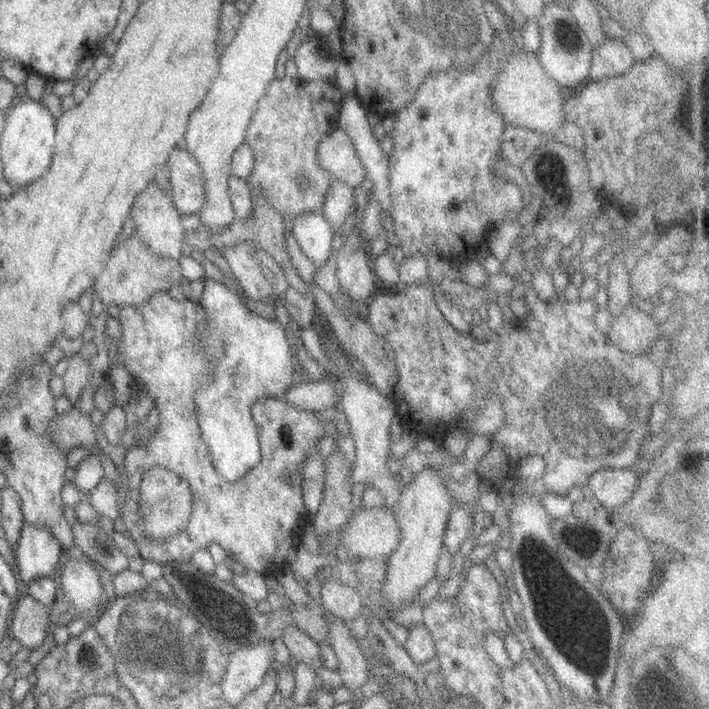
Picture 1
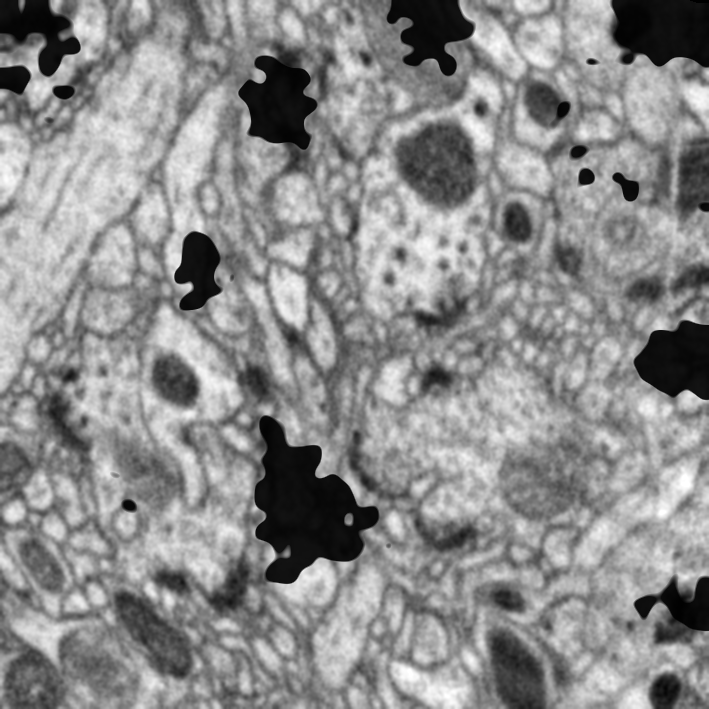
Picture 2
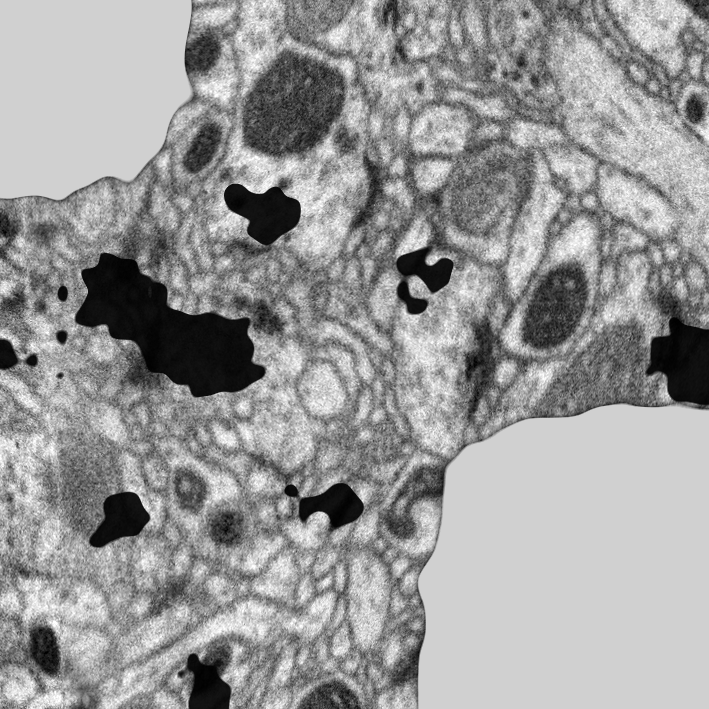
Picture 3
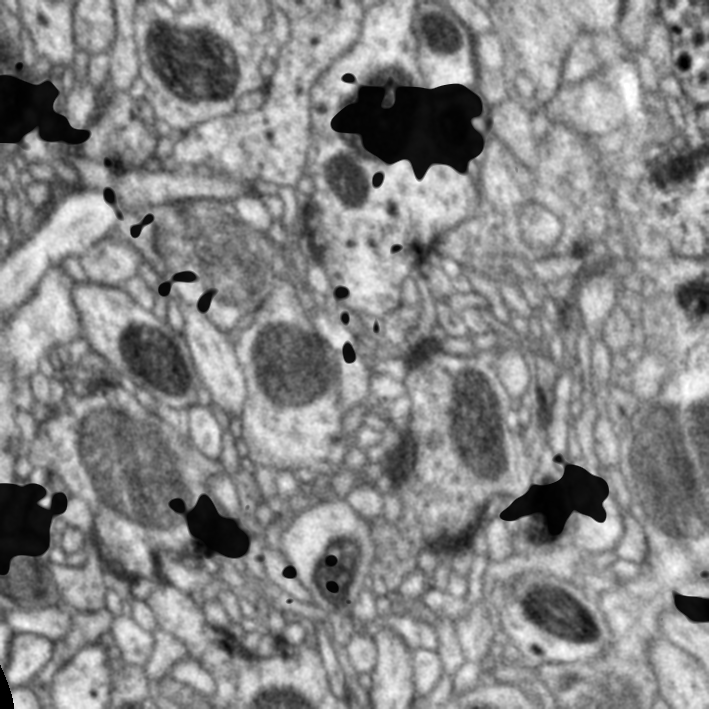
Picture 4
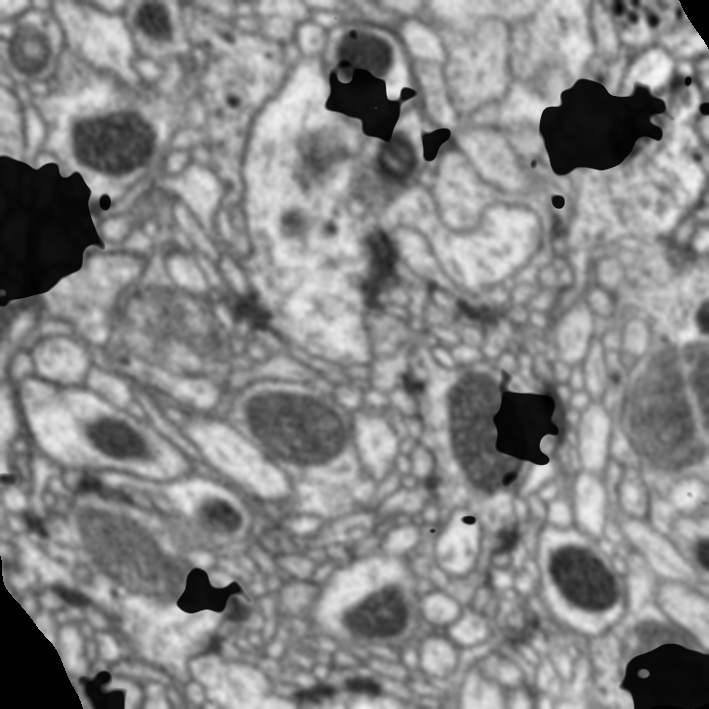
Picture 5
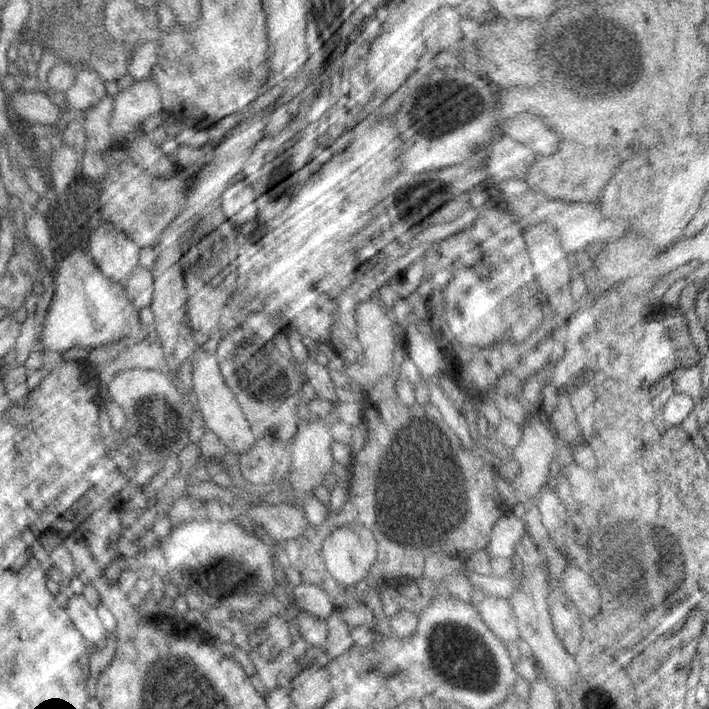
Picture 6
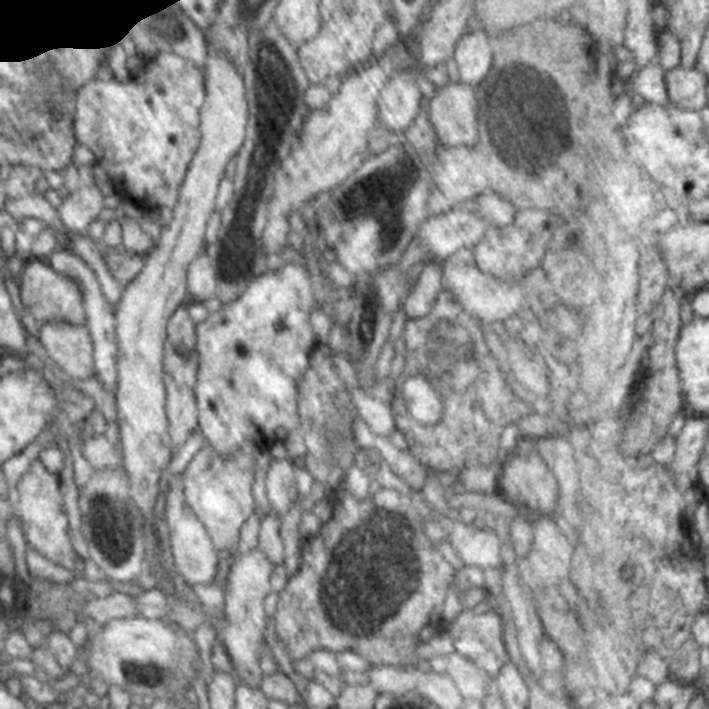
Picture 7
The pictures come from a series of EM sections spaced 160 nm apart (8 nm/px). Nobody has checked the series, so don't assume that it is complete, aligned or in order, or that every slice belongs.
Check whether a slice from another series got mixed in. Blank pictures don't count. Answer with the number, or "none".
none

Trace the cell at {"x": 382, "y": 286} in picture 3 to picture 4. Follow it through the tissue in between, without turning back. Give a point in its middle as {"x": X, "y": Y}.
{"x": 353, "y": 375}

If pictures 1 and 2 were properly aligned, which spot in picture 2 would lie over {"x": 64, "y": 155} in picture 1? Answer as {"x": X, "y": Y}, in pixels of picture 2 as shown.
{"x": 39, "y": 174}

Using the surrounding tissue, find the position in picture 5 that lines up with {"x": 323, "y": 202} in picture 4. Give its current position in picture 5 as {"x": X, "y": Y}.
{"x": 269, "y": 252}

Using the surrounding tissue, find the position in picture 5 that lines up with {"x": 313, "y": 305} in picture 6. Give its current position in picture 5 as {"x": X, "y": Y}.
{"x": 330, "y": 345}

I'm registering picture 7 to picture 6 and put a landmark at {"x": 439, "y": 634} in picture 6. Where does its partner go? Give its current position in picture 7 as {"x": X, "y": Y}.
{"x": 397, "y": 705}

